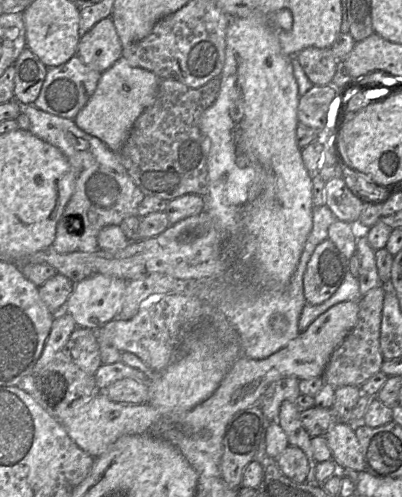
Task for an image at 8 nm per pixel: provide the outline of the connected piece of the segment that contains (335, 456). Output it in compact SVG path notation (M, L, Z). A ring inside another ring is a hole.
M336 420L325 434L325 438L332 453L332 460L337 465L357 472L365 470L364 457L354 432L354 425Z

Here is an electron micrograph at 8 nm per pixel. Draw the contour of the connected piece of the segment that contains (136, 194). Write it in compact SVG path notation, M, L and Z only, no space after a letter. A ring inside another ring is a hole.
M18 103L21 113L30 119L30 132L57 147L68 159L75 177L75 190L57 227L53 248L62 254L96 253L99 233L110 226L120 226L130 217L138 217L138 209L146 197L112 151L100 139L81 130L75 119L44 112L33 104Z

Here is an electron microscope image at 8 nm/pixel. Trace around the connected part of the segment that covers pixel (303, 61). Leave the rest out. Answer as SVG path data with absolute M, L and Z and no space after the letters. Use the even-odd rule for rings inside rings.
M308 47L295 57L314 86L330 85L340 65L331 49Z

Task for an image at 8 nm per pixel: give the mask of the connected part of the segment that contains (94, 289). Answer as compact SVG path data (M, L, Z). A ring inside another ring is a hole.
M104 275L89 277L74 285L65 310L71 314L78 327L91 330L100 329L119 317L127 296L127 288L127 282L121 279Z

